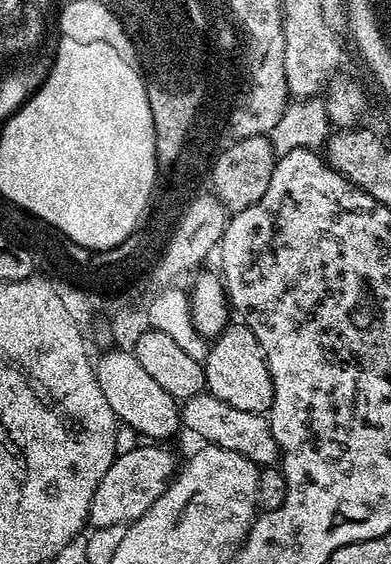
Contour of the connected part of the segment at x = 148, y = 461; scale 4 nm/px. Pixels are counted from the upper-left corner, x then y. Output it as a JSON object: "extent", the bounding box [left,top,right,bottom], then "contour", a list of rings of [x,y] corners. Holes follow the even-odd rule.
{"extent":[90,444,176,527],"contour":[[[137,444],[130,451],[118,454],[104,472],[104,480],[96,488],[90,501],[91,527],[120,526],[136,521],[170,487],[176,473],[176,462],[162,444]],[[146,445],[146,446],[143,446]]]}

